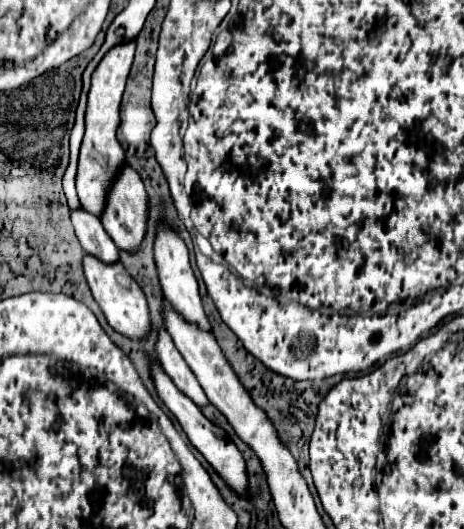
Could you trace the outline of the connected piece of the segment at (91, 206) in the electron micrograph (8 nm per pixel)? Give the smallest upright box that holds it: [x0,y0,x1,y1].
[75,41,135,215]

